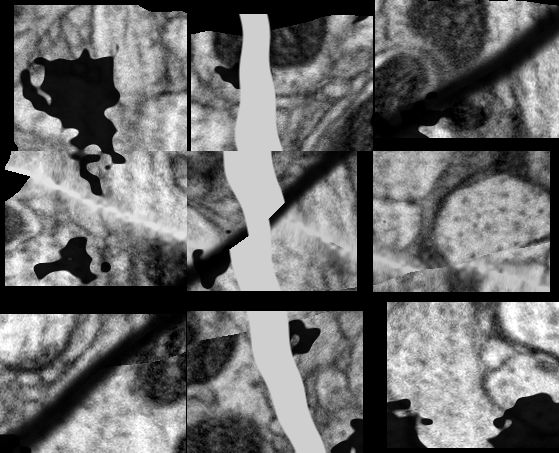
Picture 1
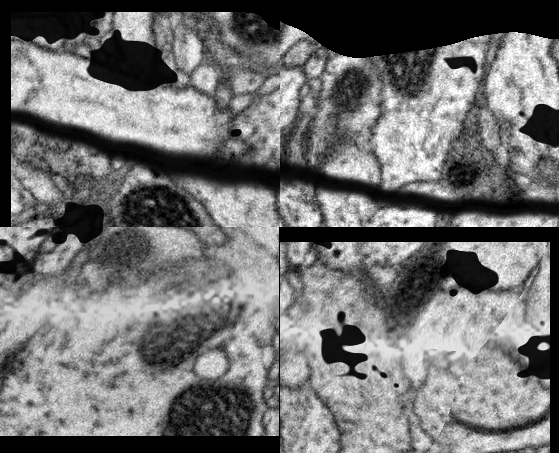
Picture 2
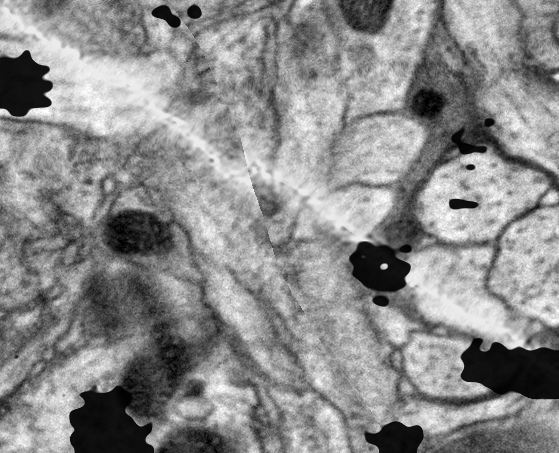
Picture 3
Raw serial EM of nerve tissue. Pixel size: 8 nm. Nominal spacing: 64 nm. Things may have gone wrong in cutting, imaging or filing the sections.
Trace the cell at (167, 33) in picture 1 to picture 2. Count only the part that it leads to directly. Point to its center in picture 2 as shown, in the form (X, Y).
(189, 49)

